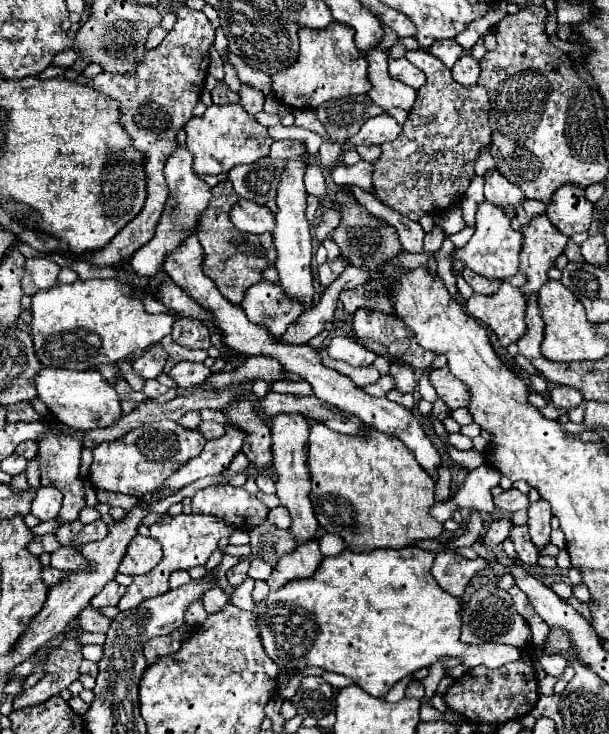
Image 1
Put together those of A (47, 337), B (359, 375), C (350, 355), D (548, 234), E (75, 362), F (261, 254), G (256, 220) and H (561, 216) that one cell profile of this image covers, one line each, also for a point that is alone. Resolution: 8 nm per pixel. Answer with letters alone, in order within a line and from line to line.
A E
B
C
D
F
G
H

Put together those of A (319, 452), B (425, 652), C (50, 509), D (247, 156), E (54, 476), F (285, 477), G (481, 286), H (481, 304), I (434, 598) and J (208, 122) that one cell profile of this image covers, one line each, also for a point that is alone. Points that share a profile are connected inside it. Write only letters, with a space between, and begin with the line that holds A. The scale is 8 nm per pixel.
A
B I
C
D J
E
F
G
H

